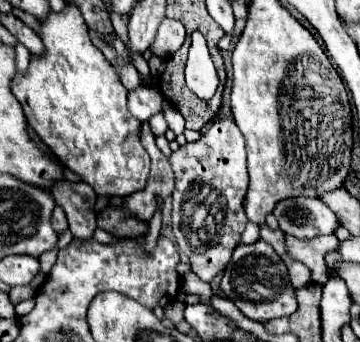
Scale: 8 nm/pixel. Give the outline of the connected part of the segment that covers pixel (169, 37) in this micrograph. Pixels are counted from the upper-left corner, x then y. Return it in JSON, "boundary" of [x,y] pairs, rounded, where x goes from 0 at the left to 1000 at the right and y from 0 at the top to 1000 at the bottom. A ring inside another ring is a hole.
{"boundary":[[[453,56],[447,73],[442,73],[442,91],[436,91],[436,108],[419,132],[419,149],[425,161],[436,167],[475,167],[514,120],[514,79],[503,61],[492,56]]]}

